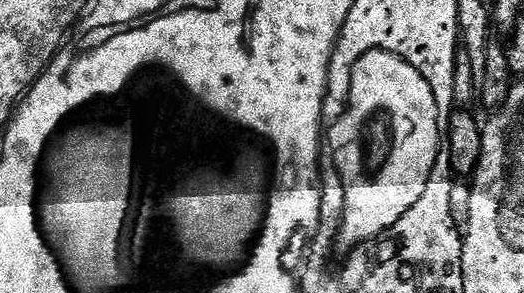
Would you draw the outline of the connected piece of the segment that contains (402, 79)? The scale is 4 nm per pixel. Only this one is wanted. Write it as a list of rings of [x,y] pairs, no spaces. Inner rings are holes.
[[[374,48],[366,52],[357,61],[351,71],[351,89],[342,116],[334,121],[331,128],[331,148],[335,151],[333,163],[345,187],[345,202],[341,209],[339,221],[338,247],[350,250],[363,244],[366,240],[374,240],[382,236],[392,223],[400,220],[413,206],[417,206],[417,198],[425,194],[425,186],[431,177],[433,166],[437,162],[437,154],[441,143],[441,125],[439,123],[439,102],[425,78],[412,64],[404,60],[397,52],[386,52],[384,48]],[[384,112],[391,119],[391,132],[395,141],[391,144],[391,153],[383,164],[383,169],[372,180],[359,180],[363,176],[363,148],[359,145],[359,135],[370,116]]]

